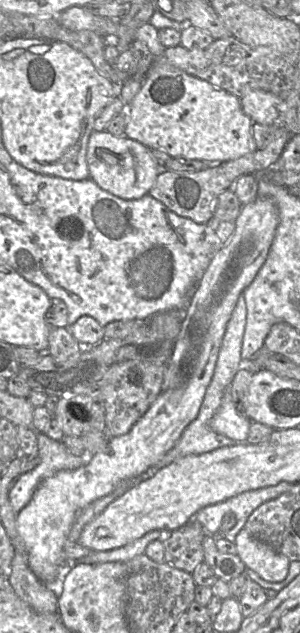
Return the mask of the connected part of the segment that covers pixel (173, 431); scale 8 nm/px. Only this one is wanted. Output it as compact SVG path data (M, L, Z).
M257 197L253 202L246 204L242 206L241 211L239 216L237 217L235 223L235 230L234 233L231 237L231 239L221 246L221 248L215 253L213 256L208 268L206 269L200 283L198 284L197 289L195 290L193 296L190 299L189 305L187 306L185 312L184 312L184 319L182 322L181 330L179 335L177 336L174 346L173 346L173 351L172 355L166 364L166 371L164 374L164 379L161 387L161 391L157 397L157 399L152 403L148 411L135 423L135 425L132 427L132 429L125 435L118 436L118 437L111 437L108 441L107 446L104 448L104 450L97 452L96 454L88 457L88 462L79 467L78 469L75 470L63 470L57 472L54 476L45 479L40 486L37 488L35 493L32 496L32 499L30 502L17 514L17 519L16 519L16 527L19 536L21 537L24 547L27 553L27 561L30 569L32 572L35 574L35 576L43 583L55 583L55 581L58 581L59 578L63 578L63 581L65 579L65 575L70 571L69 566L65 564L65 555L63 551L64 543L68 539L68 535L70 533L71 527L79 514L81 510L83 510L86 506L88 506L90 503L93 501L104 497L108 494L110 494L116 486L121 483L122 481L129 480L135 477L140 476L144 472L146 472L150 467L152 467L154 464L156 464L178 441L178 439L181 437L183 431L185 428L197 417L200 406L202 404L205 392L207 390L207 387L209 386L214 369L216 366L216 362L218 359L220 347L223 341L223 337L226 331L227 323L230 320L230 317L232 315L232 312L236 306L237 300L239 296L244 292L244 290L252 283L254 278L256 277L257 273L265 263L269 250L271 248L271 245L273 243L276 229L279 224L279 214L277 207L272 203L270 199L267 198L259 198Z

